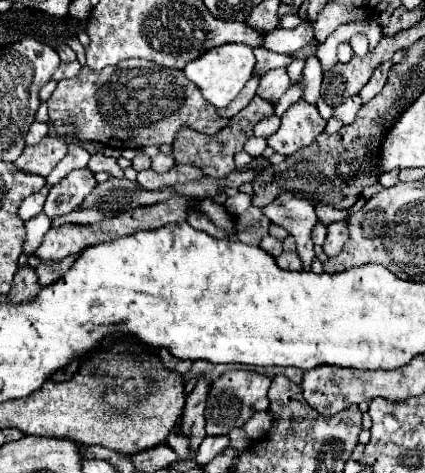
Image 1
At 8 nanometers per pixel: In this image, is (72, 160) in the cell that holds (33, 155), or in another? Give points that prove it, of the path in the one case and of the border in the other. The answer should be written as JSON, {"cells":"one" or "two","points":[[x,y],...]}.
{"cells":"two","points":[[46,179],[50,175],[50,172],[52,172],[52,170],[66,157],[66,154],[68,153],[68,138]]}

